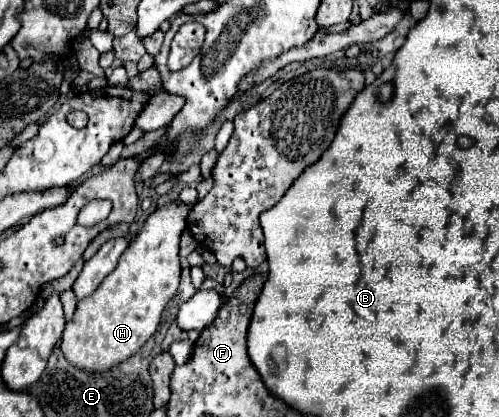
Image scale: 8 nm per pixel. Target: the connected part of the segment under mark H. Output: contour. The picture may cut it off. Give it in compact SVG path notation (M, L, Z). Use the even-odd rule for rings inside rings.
M170 201L148 215L142 229L132 237L118 267L98 285L98 289L78 301L74 317L66 323L60 349L72 365L86 371L106 371L134 355L158 329L166 303L180 283L180 233L186 229L190 207Z

